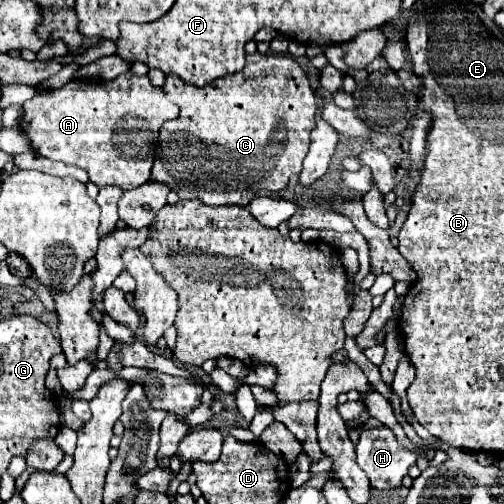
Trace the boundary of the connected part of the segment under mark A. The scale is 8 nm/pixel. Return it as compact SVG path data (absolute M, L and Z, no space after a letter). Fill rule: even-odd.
M132 73L118 75L112 81L68 81L60 89L34 95L22 107L24 117L20 127L24 133L28 129L26 135L38 155L84 169L98 187L118 185L122 189L134 189L148 181L158 131L164 121L178 117L178 105L166 99L162 87L154 87L146 75Z

